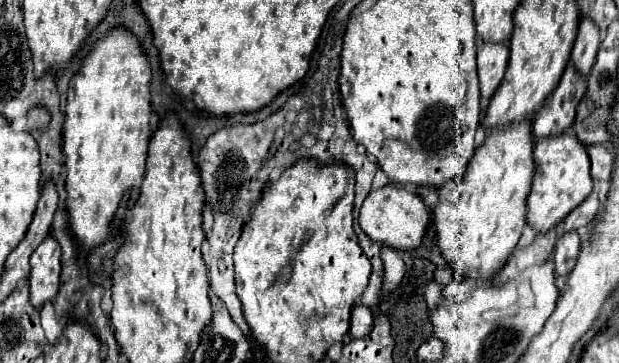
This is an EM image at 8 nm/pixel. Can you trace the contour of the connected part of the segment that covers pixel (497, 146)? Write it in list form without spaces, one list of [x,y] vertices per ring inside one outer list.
[[[531,123],[495,131],[477,147],[465,175],[441,187],[441,203],[433,209],[437,247],[453,271],[455,281],[493,281],[517,247],[525,227],[525,199],[531,191],[533,143]]]

